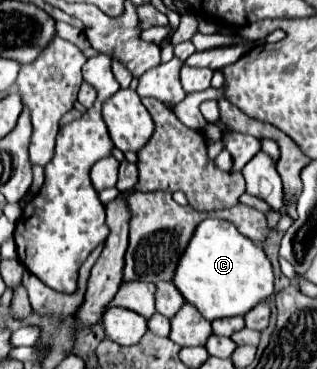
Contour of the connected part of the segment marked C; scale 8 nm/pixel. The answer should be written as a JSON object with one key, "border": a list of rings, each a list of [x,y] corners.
{"border":[[[203,219],[179,257],[171,283],[187,303],[197,307],[207,321],[213,321],[245,315],[255,303],[265,301],[265,297],[273,293],[273,269],[263,249],[243,237],[233,223],[223,219]]]}

